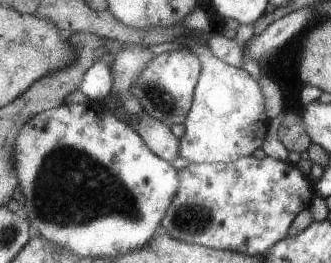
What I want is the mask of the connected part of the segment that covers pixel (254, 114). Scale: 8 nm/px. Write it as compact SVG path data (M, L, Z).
M203 35L181 37L169 43L177 43L180 47L195 52L203 64L203 73L197 82L195 89L195 101L188 111L188 117L182 123L185 127L185 135L180 139L180 157L189 163L231 163L242 157L249 157L260 153L265 137L267 137L269 119L265 111L265 97L258 82L243 68L237 68L225 63L213 55Z

